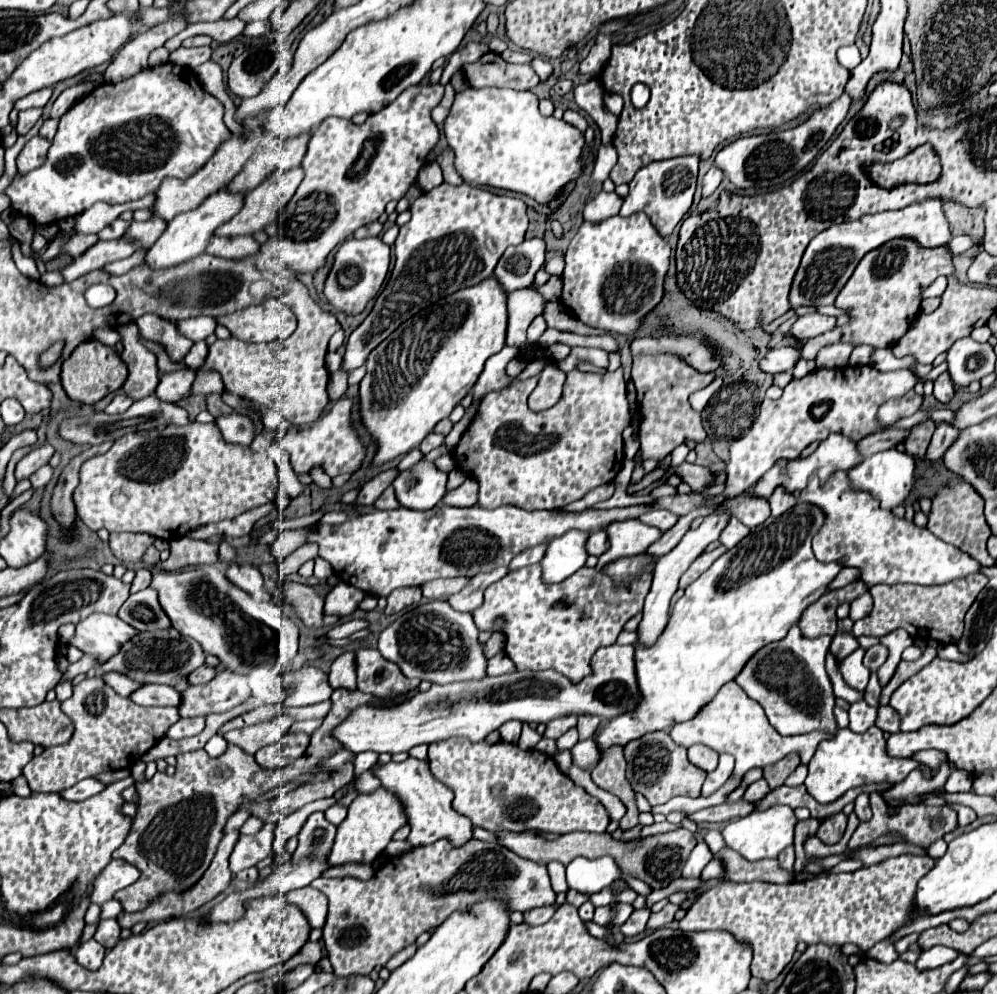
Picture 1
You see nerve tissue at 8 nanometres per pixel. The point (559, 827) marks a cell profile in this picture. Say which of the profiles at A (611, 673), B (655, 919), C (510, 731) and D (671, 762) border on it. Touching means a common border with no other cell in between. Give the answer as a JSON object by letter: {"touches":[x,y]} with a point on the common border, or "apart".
{"A":{"touches":[457,737]},"B":"apart","C":{"touches":[508,742]},"D":"apart"}

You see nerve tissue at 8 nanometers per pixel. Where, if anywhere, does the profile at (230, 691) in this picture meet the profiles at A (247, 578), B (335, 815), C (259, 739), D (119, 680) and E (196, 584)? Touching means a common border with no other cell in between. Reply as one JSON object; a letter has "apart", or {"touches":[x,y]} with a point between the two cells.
{"A":"apart","B":"apart","C":"apart","D":"apart","E":{"touches":[227,669]}}

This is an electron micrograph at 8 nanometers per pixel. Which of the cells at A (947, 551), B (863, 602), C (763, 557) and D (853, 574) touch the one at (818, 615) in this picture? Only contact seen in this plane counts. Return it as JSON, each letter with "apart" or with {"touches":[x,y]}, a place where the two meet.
{"A":{"touches":[864,583]},"B":{"touches":[859,595]},"C":{"touches":[810,605]},"D":{"touches":[844,585]}}

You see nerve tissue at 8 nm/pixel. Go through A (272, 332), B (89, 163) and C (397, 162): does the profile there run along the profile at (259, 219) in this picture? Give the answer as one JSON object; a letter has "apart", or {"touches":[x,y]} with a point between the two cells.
{"A":"apart","B":"apart","C":{"touches":[293,194]}}

